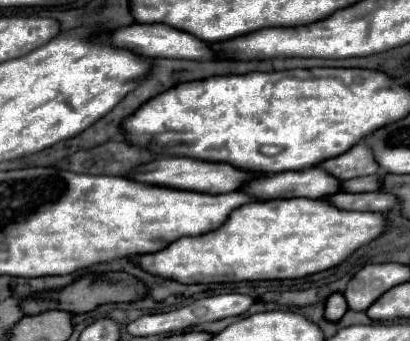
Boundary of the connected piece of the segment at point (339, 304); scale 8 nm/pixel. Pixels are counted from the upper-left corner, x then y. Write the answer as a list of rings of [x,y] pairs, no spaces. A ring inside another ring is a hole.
[[[333,293],[325,303],[325,319],[335,323],[345,315],[345,311],[347,311],[347,303],[345,303],[343,295],[341,293]]]

